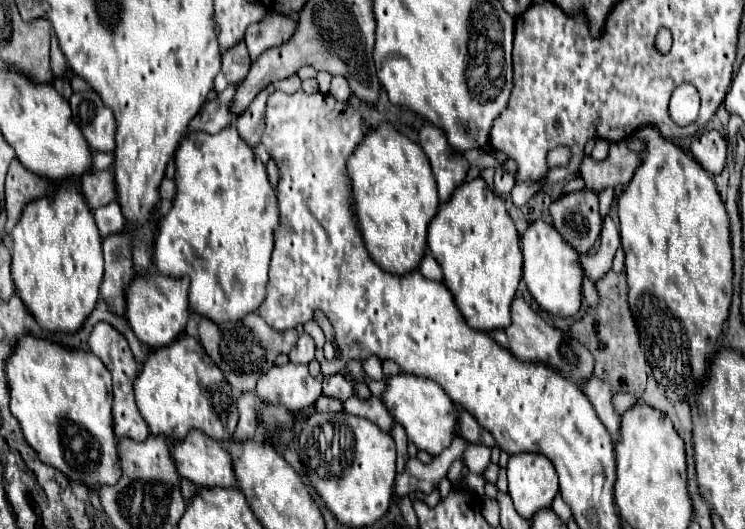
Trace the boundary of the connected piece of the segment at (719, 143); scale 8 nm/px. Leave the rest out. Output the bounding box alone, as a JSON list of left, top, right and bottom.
[690,130,726,174]

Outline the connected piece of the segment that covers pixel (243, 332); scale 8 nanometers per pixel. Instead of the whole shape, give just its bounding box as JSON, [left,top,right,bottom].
[200,314,298,392]

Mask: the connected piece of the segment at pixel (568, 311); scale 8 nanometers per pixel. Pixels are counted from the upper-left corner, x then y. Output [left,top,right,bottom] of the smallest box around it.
[522,220,582,316]

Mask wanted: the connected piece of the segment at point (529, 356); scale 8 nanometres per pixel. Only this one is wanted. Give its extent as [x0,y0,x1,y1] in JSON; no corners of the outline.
[504,296,592,384]

